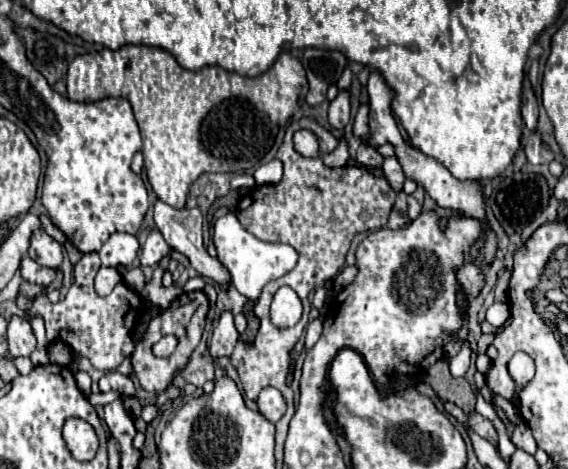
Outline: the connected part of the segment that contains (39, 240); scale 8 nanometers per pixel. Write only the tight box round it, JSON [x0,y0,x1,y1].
[28,228,64,268]

